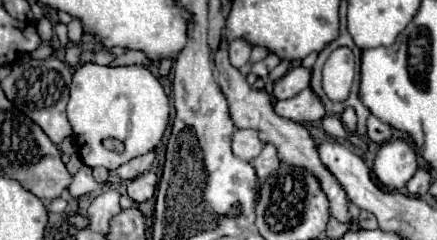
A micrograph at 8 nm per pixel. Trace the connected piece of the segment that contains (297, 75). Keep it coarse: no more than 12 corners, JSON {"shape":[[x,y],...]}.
{"shape":[[294,67],[274,83],[274,99],[290,99],[310,87],[310,69]]}

